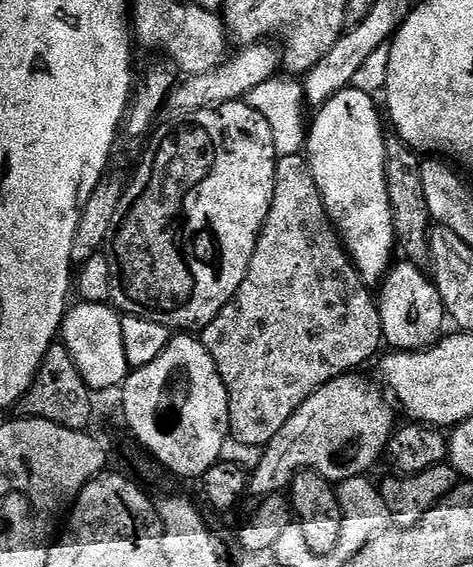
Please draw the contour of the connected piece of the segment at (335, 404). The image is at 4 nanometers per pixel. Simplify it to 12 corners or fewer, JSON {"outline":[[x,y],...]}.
{"outline":[[359,373],[316,390],[249,477],[279,495],[301,470],[365,475],[395,428]]}

